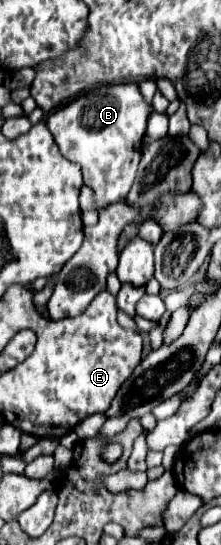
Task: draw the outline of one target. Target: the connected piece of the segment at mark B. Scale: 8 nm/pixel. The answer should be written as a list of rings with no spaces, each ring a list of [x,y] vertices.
[[[122,83],[94,87],[48,115],[46,127],[60,153],[82,167],[84,185],[94,193],[94,211],[100,213],[106,205],[126,199],[140,163],[140,141],[152,111],[152,105],[144,101],[136,83]]]

